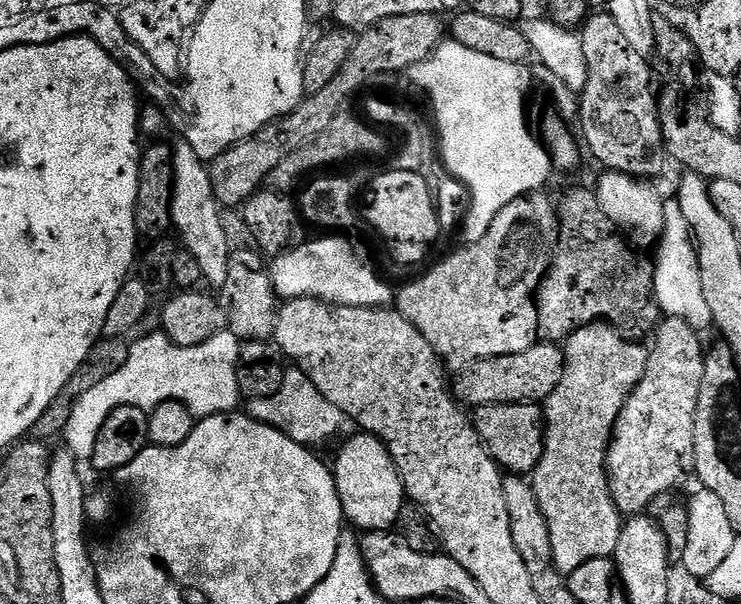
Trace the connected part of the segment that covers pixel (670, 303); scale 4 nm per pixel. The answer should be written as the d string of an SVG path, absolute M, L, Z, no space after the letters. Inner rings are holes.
M668 202L664 205L664 234L661 236L658 245L659 252L660 257L655 257L654 267L656 270L656 301L660 303L661 313L665 317L682 318L697 330L705 330L704 328L711 329L713 327L712 315L710 314L710 305L706 303L706 294L703 293L700 258L686 218L682 218L682 210L679 203Z

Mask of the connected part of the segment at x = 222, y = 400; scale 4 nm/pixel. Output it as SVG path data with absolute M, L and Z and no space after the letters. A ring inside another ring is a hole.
M227 330L219 332L214 338L198 346L178 346L170 337L157 334L144 336L133 343L126 358L126 366L106 382L98 382L94 390L86 390L74 402L70 422L66 422L62 433L67 451L76 455L77 461L91 461L94 454L94 442L102 422L118 406L138 406L145 410L158 407L162 402L177 400L192 411L197 418L221 416L223 412L235 412L242 397L238 386L238 358L242 341Z

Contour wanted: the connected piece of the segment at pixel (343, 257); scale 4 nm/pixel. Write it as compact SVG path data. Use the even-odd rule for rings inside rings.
M324 234L321 240L309 239L307 242L300 243L296 248L282 251L271 261L270 275L272 285L277 297L281 301L297 300L298 298L314 298L315 300L325 300L328 304L350 306L351 308L386 308L393 303L394 288L386 281L380 280L380 276L368 264L360 261L358 253L352 249L352 244L348 240L343 240L340 234Z

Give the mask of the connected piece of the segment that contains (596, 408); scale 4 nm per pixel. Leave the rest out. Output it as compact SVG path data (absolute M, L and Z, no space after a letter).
M607 322L577 328L573 336L563 341L564 373L558 386L542 404L546 425L544 453L538 466L530 473L530 483L538 504L542 506L542 514L546 514L546 526L550 526L550 544L554 546L556 568L565 574L578 570L578 566L594 558L616 555L625 517L614 502L608 480L608 444L612 440L618 414L622 414L622 406L626 406L648 365L649 349L644 346L643 343L627 340Z

